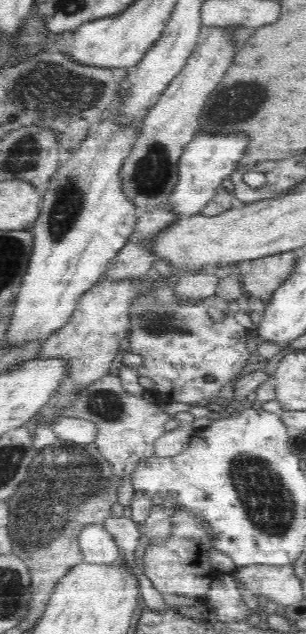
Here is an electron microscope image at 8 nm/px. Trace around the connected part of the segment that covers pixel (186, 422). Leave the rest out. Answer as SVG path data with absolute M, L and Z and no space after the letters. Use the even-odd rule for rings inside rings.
M179 412L175 414L175 419L180 421L180 428L176 430L166 431L155 442L155 448L158 457L172 457L179 450L184 450L191 441L194 430L194 416L189 412Z

